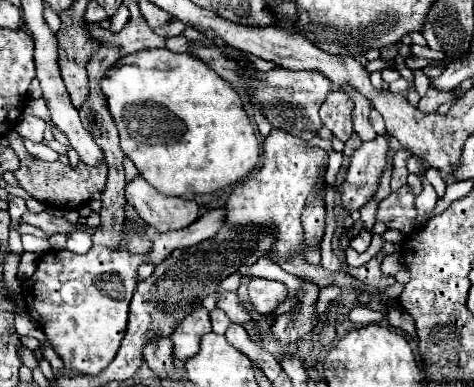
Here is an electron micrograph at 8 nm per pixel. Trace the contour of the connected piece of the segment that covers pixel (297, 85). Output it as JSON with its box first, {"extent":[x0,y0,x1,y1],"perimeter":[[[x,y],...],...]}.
{"extent":[250,66,334,140],"perimeter":[[[276,66],[266,74],[256,72],[256,76],[266,80],[268,86],[252,88],[250,98],[252,98],[252,104],[262,108],[262,112],[270,120],[270,124],[274,128],[282,128],[286,132],[294,132],[294,136],[298,136],[302,140],[314,138],[322,126],[318,115],[319,108],[324,102],[324,98],[334,90],[334,84],[316,70],[290,70],[290,68],[282,68],[282,66]]]}

